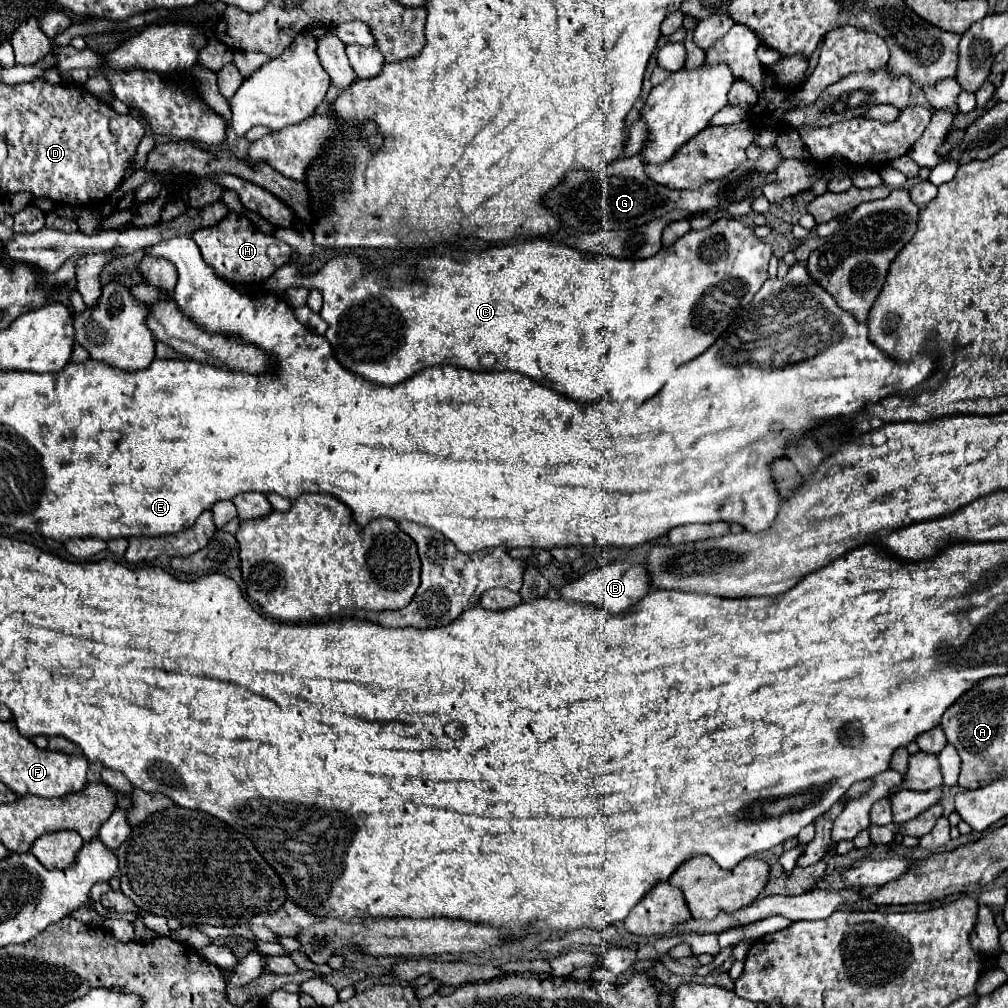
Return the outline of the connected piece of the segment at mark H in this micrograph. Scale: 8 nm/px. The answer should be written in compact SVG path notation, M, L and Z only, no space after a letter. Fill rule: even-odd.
M226 217L224 221L216 223L216 225L208 227L208 229L194 231L192 237L194 237L194 241L200 247L204 261L216 271L218 277L234 281L234 283L242 283L242 285L266 281L276 269L280 269L284 263L288 263L290 253L292 253L290 245L286 245L280 239L276 239L276 259L272 259L270 253L268 253L270 245L274 243L272 233L260 231L246 217L236 217L236 219Z

